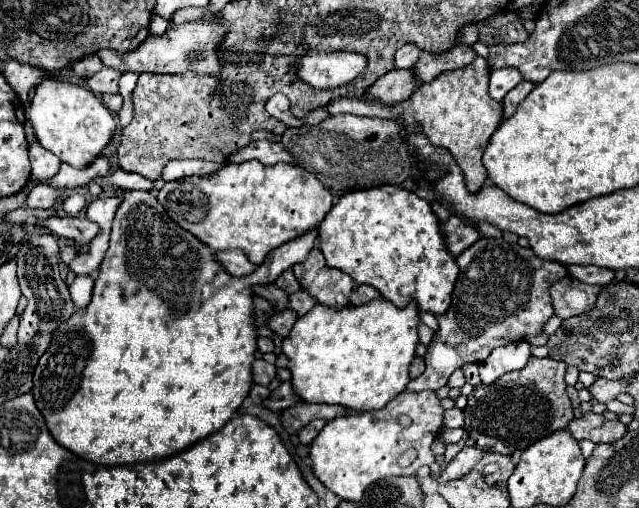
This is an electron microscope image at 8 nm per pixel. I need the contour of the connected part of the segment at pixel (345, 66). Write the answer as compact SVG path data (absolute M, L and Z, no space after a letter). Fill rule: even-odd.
M308 52L298 60L298 78L314 88L336 88L354 82L366 68L366 58L352 52Z

